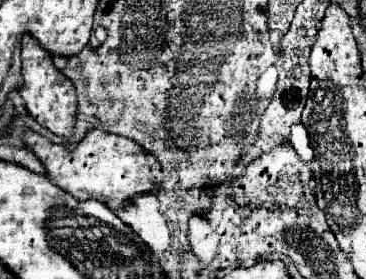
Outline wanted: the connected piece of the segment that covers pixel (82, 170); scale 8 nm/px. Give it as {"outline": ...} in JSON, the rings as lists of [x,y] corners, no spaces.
{"outline":[[[93,129],[79,145],[61,147],[53,145],[45,137],[27,131],[27,147],[37,155],[37,159],[45,165],[49,179],[71,193],[75,199],[103,199],[111,201],[113,207],[127,203],[133,195],[145,195],[159,187],[157,177],[151,173],[151,163],[147,161],[145,149],[127,137],[117,137],[101,129]]]}

